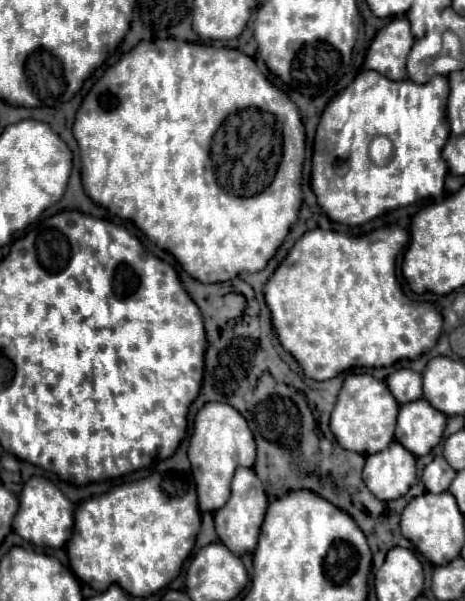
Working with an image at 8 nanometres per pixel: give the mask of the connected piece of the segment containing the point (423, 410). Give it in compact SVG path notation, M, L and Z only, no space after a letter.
M423 398L401 406L397 416L395 440L401 442L413 456L425 456L433 446L439 444L447 416L429 406Z

